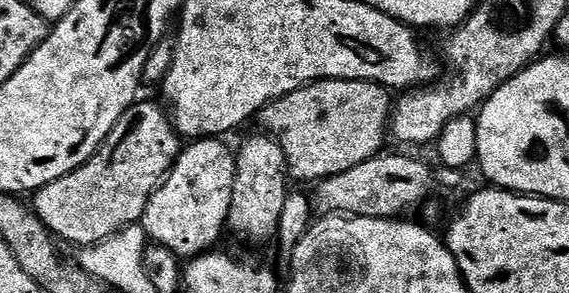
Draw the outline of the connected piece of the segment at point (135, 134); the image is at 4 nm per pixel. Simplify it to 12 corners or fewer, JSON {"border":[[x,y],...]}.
{"border":[[134,103],[82,167],[32,196],[58,240],[140,224],[183,150]]}

